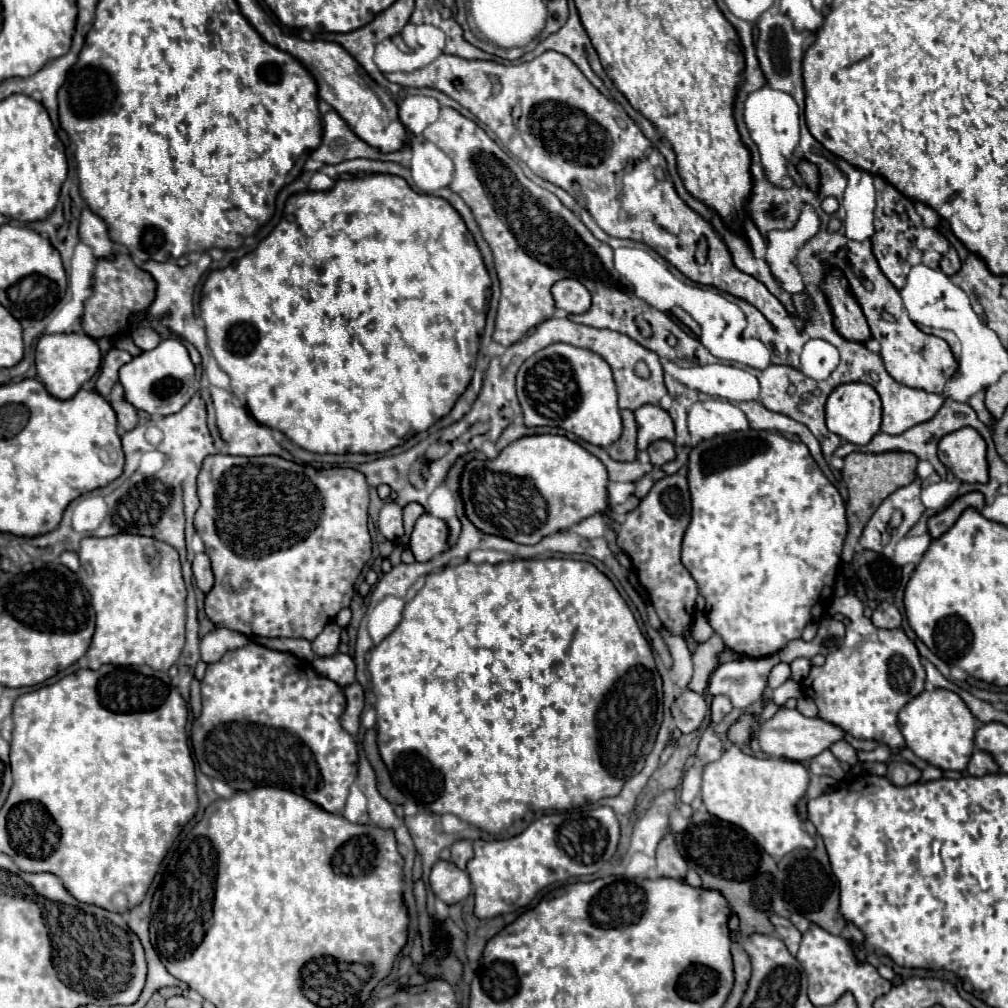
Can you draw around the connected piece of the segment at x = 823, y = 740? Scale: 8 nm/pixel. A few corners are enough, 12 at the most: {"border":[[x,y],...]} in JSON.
{"border":[[781,707],[757,729],[765,755],[803,761],[843,731]]}

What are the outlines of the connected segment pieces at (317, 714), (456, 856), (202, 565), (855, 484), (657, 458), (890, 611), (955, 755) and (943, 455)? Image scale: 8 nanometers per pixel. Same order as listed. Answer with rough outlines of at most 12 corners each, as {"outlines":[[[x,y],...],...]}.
{"outlines":[[[259,643],[201,681],[199,769],[341,813],[337,683]],[[457,841],[451,847],[451,861],[465,869],[473,857],[471,841]],[[205,553],[193,561],[197,587],[209,593],[215,579]],[[901,451],[851,453],[843,479],[843,561],[873,511],[915,479],[917,457]],[[655,441],[647,449],[651,463],[661,467],[675,459],[675,447],[669,441]],[[879,603],[871,617],[875,627],[901,627],[901,613],[893,603]],[[947,689],[899,711],[905,745],[943,771],[975,751],[975,717]],[[973,427],[939,441],[963,483],[987,483],[987,443]]]}

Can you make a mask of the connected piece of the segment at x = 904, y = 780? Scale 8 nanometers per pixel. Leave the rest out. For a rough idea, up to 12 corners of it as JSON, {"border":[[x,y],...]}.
{"border":[[891,761],[885,775],[893,785],[905,787],[921,779],[921,769]]}

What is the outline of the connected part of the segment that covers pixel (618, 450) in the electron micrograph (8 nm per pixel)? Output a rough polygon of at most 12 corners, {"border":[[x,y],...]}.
{"border":[[623,409],[623,435],[607,447],[615,461],[637,459],[637,423]]}

